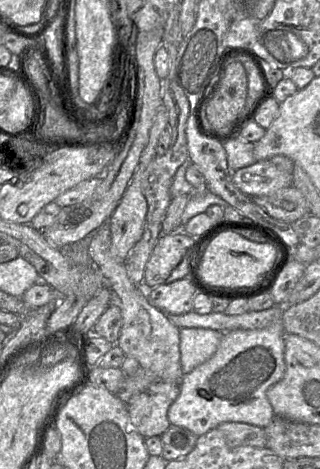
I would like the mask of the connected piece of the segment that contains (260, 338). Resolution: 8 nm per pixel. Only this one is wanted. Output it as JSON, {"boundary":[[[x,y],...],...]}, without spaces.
{"boundary":[[[282,320],[274,321],[262,329],[236,329],[222,333],[216,352],[190,373],[183,375],[179,382],[179,395],[167,412],[170,425],[185,428],[198,437],[224,422],[241,422],[265,428],[275,417],[266,397],[266,391],[281,380],[285,372],[284,334],[286,333]]]}

